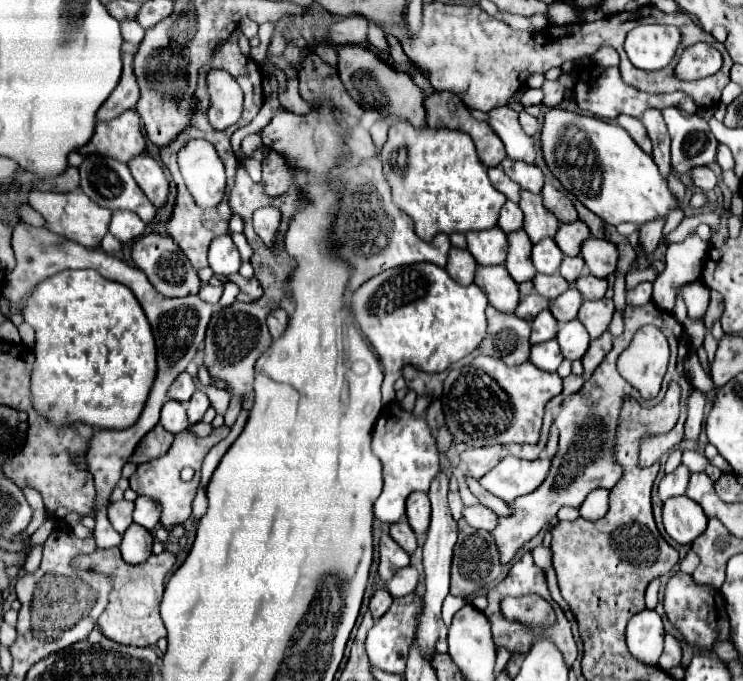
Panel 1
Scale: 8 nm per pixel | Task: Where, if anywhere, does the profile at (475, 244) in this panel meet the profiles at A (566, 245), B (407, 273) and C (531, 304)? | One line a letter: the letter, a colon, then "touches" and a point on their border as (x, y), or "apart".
A: apart
B: apart
C: apart

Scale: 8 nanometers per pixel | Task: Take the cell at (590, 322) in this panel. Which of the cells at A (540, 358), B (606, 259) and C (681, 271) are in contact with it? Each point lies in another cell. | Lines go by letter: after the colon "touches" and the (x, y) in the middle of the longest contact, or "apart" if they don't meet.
A: apart
B: apart
C: apart

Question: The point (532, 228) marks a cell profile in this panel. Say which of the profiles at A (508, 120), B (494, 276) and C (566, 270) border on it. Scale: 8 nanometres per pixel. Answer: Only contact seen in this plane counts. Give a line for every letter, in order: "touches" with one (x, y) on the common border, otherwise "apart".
A: apart
B: apart
C: apart

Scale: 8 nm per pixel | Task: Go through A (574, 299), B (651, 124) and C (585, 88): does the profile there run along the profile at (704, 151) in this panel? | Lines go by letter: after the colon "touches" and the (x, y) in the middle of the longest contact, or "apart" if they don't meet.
A: apart
B: touches (669, 155)
C: touches (680, 108)

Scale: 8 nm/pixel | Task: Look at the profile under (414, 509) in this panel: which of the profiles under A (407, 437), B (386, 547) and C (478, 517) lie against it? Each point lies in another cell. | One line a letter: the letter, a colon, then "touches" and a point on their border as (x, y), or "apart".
A: touches (408, 497)
B: apart
C: apart

